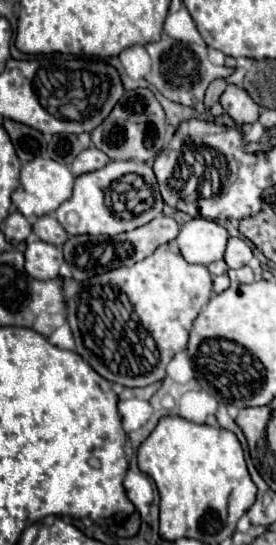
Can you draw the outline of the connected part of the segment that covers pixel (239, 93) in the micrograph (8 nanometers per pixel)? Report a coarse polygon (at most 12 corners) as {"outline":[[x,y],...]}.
{"outline":[[226,86],[224,112],[236,124],[254,124],[260,106],[244,88]]}

